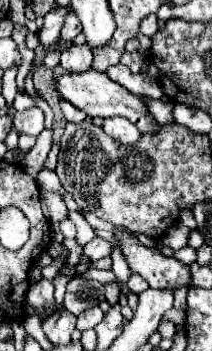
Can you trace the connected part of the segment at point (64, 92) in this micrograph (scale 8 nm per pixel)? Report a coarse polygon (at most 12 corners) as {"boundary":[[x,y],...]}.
{"boundary":[[106,73],[56,79],[88,117],[126,117],[142,135],[160,125],[144,101]]}

